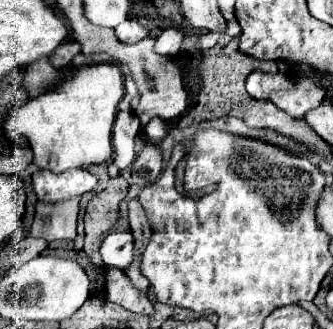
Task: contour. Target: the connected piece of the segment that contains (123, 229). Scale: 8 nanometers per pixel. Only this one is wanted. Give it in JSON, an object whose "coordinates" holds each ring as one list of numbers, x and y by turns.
{"coordinates":[[119,217,119,221,111,227,107,237,101,243,101,257,105,265,127,269,133,259,133,235,129,229,129,221]]}

